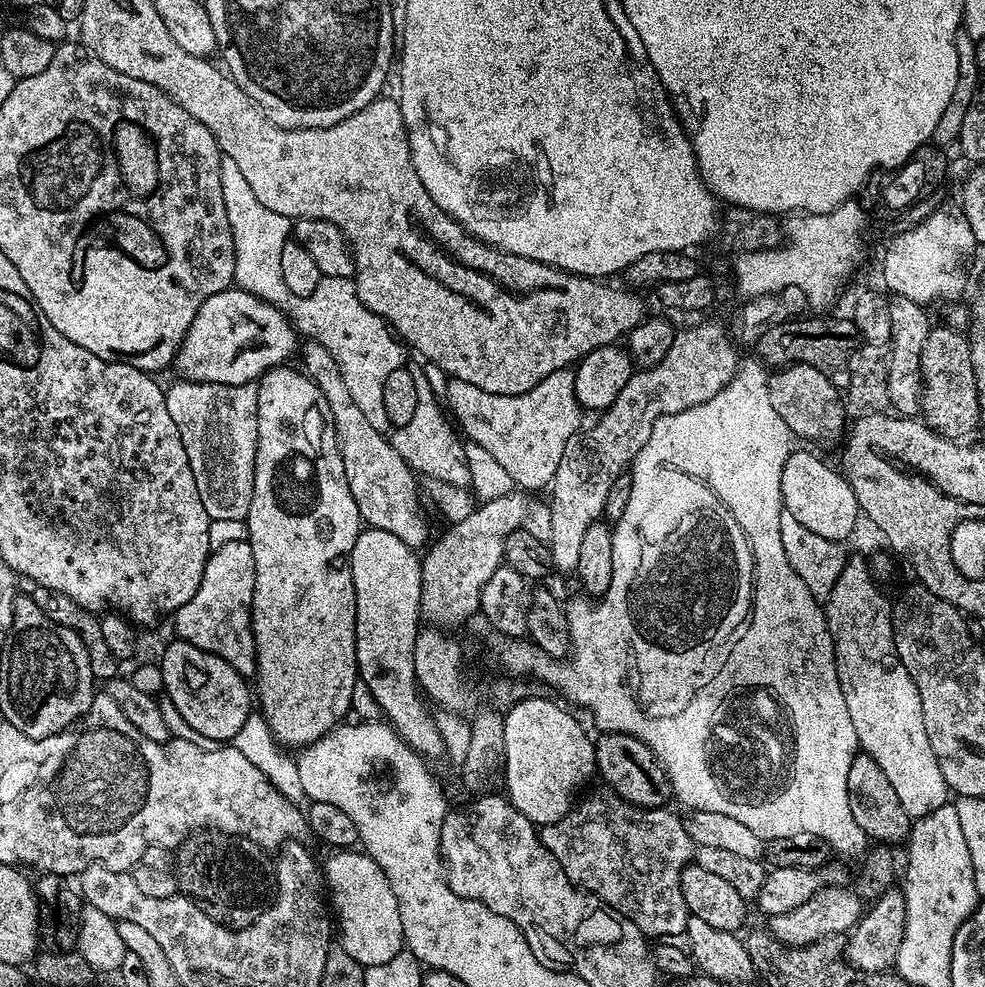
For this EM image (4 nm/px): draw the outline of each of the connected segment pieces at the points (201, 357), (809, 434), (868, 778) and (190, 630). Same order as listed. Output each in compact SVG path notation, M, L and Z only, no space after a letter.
M231 287L226 289L225 292L219 292L214 294L210 298L206 298L206 302L202 302L202 306L198 306L198 314L194 314L194 322L190 322L190 330L186 334L186 338L182 342L182 346L178 350L176 359L174 361L175 371L180 371L179 375L186 380L197 380L198 382L210 382L211 384L225 384L226 386L238 386L239 384L251 384L259 381L260 377L264 373L269 372L271 368L281 367L292 356L292 351L297 351L298 344L296 346L296 336L298 337L297 329L294 324L288 321L289 317L280 309L273 306L270 302L266 302L262 298L258 298L254 294L249 292L243 292L238 287Z
M789 364L786 368L775 369L768 377L768 389L770 403L774 406L774 410L778 410L778 415L782 417L782 422L786 422L793 437L800 439L801 436L804 440L839 441L845 435L845 401L842 399L841 389L814 366Z
M857 751L850 762L850 772L844 776L846 799L850 802L850 814L853 824L860 827L861 833L872 842L889 846L903 845L912 829L913 817L902 810L902 802L898 802L898 793L886 778L886 774L878 767L878 762L866 753Z
M247 540L228 542L209 555L202 574L202 582L198 586L194 598L190 598L190 602L186 602L186 606L182 606L174 613L177 632L175 635L187 643L192 643L194 646L224 659L240 676L245 678L255 677L256 643L252 633L253 598L254 554L252 548L248 545Z

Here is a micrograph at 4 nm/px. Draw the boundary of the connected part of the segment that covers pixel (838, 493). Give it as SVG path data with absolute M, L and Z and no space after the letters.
M795 449L786 460L786 466L783 467L782 472L782 490L781 503L783 509L793 514L802 526L819 534L822 538L829 538L830 541L838 541L843 543L847 541L856 528L858 518L860 519L860 511L857 506L857 499L854 498L853 488L843 476L843 473L838 471L833 465L828 466L822 459L816 455L806 451Z

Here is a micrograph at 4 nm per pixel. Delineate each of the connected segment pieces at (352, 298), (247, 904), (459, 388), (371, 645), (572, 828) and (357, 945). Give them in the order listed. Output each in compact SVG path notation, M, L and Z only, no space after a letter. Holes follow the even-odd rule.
M321 276L314 294L300 297L298 319L301 320L299 331L303 335L305 332L305 337L320 343L330 352L355 405L362 410L367 421L375 430L387 433L390 425L383 398L386 378L390 378L395 368L406 364L405 345L394 335L388 321L376 316L363 304L356 293L356 281L350 276Z
M215 830L194 831L174 852L176 887L214 922L225 926L251 922L270 896L270 860L264 856L265 849L241 836ZM218 896L240 896L240 902L218 902Z
M559 368L554 370L554 374L542 378L534 390L517 396L490 394L486 390L478 390L478 386L470 386L470 382L452 378L447 381L447 407L450 412L452 407L451 415L458 421L459 431L471 443L489 451L505 468L506 474L510 474L517 489L547 489L558 470L558 462L562 462L566 442L570 442L574 433L582 428L582 409L574 394L575 378L572 368Z
M365 527L354 542L350 558L350 570L354 582L356 599L356 670L359 683L367 686L374 694L374 702L380 707L383 719L392 725L394 731L425 758L445 755L442 734L436 725L436 718L429 701L422 695L416 682L414 670L414 646L422 631L420 603L422 602L421 557L417 549L411 548L397 534L387 530Z
M603 791L594 793L592 800L581 799L568 809L561 820L543 825L539 829L540 842L546 850L550 850L550 854L554 854L573 884L585 892L594 893L602 902L630 918L630 922L634 922L645 937L683 937L688 931L690 913L686 898L682 898L680 875L685 866L694 860L694 845L690 834L686 834L683 819L668 812L667 807L640 808L637 804L626 803L617 792Z
M336 850L331 855L325 864L323 861L322 880L330 897L330 908L334 913L335 923L338 925L339 947L344 948L346 954L354 958L354 962L363 964L365 968L390 962L390 958L394 958L394 954L398 954L405 947L405 943L402 920L398 914L398 898L394 898L394 890L390 890L390 882L382 866L378 866L378 862L374 862L374 858L370 858L363 850Z

